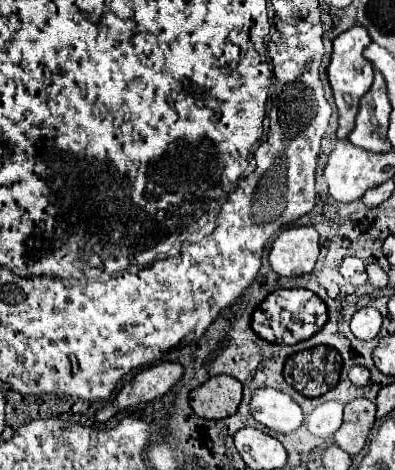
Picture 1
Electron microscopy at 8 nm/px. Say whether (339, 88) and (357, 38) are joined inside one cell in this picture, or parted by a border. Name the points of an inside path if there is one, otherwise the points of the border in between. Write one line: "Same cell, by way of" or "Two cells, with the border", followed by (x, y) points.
Same cell, by way of (338, 83), (355, 53)

